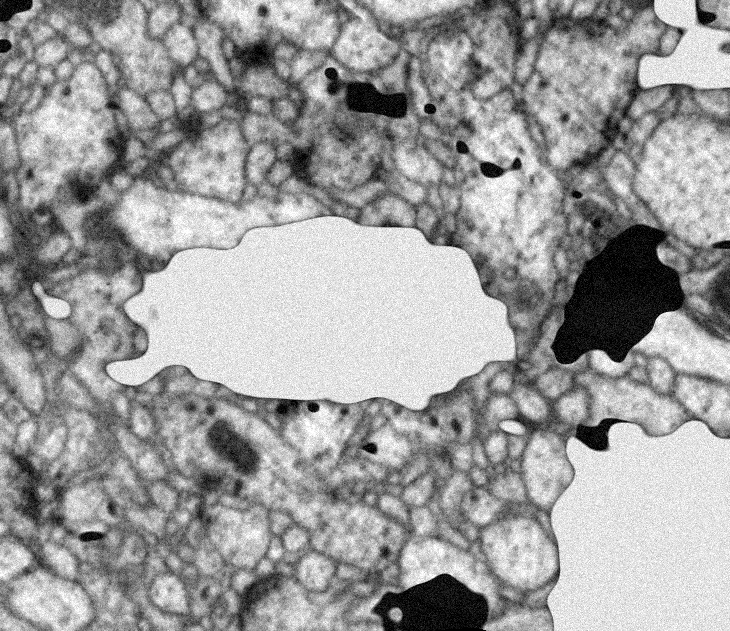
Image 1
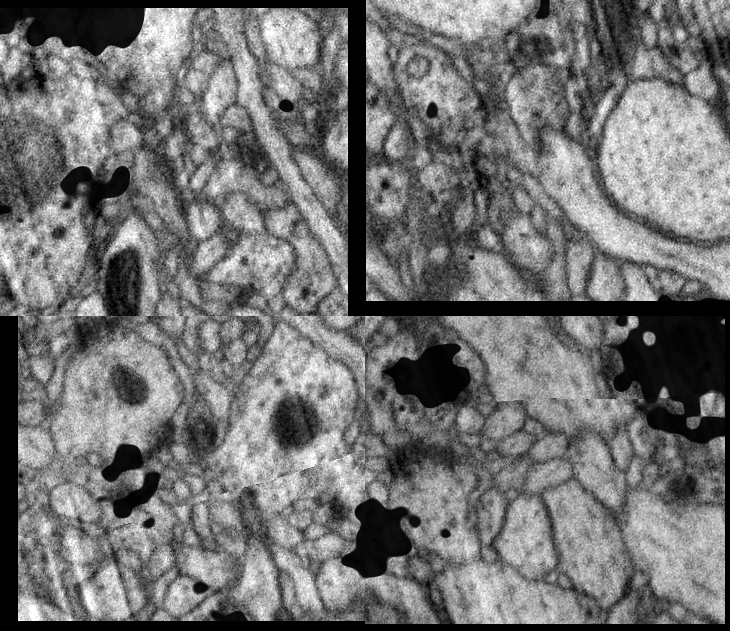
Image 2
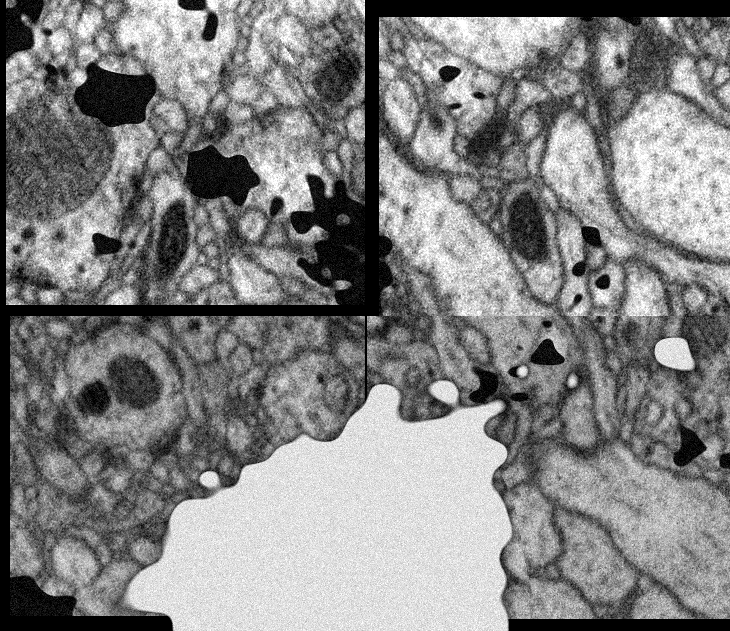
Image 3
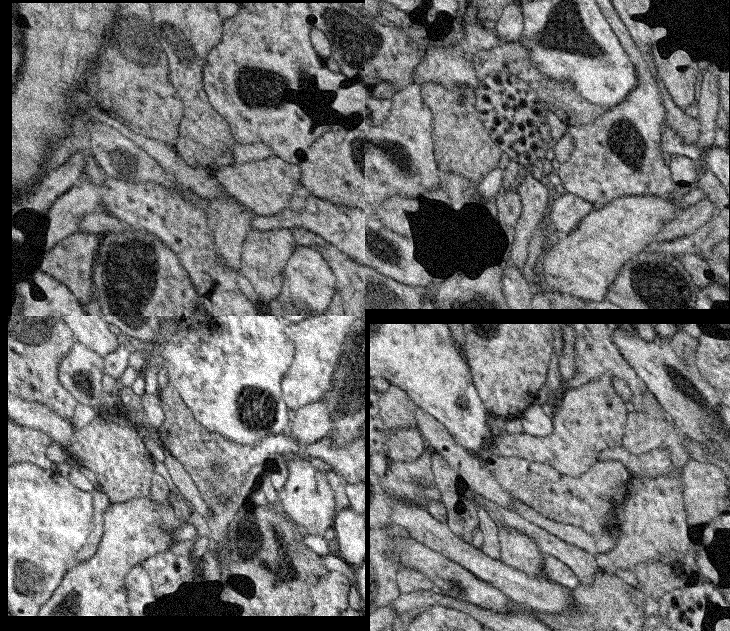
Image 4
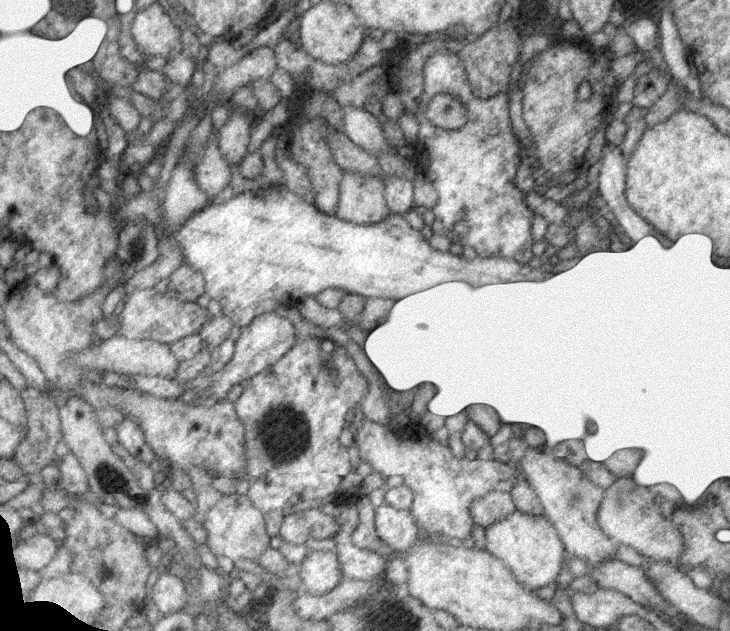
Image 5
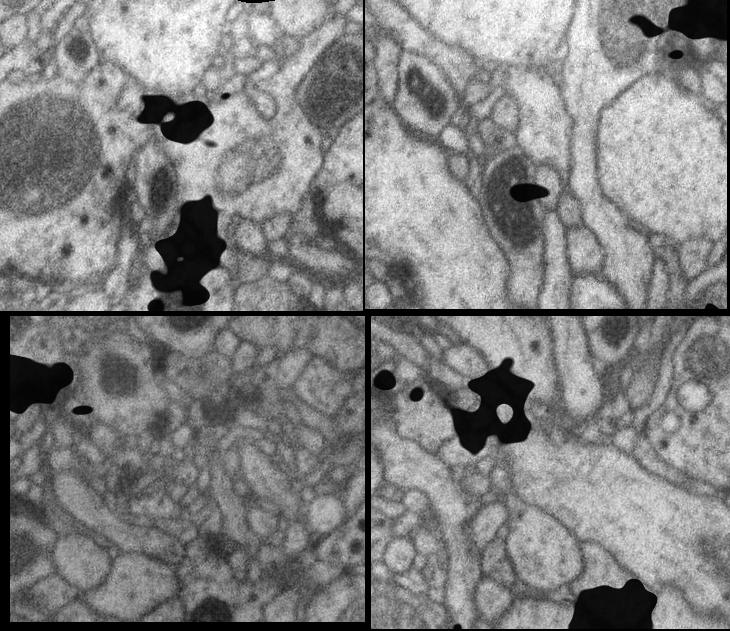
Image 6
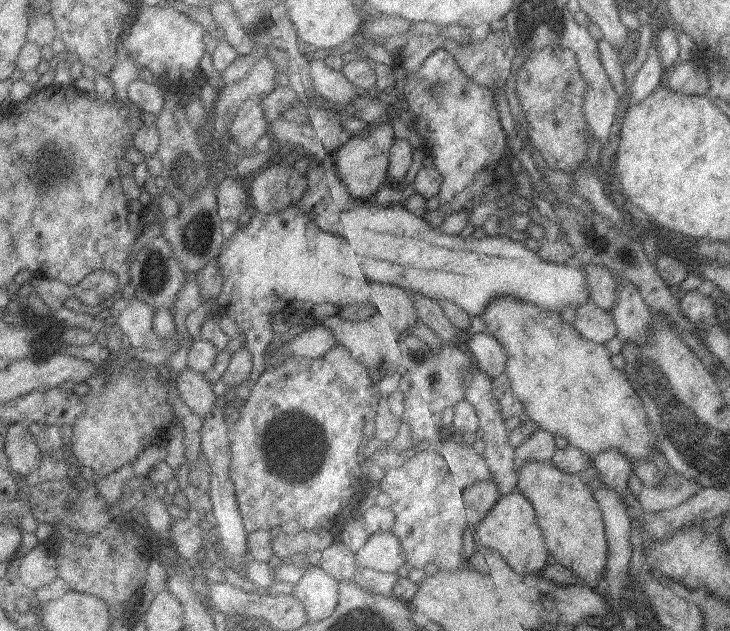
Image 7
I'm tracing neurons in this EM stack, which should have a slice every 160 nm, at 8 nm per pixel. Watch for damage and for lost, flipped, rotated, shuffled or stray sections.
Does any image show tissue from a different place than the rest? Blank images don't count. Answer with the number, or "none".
4

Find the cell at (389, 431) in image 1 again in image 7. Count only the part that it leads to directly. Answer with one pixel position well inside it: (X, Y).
(436, 498)

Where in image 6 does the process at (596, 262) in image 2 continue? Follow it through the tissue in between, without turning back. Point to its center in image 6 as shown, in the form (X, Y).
(585, 255)

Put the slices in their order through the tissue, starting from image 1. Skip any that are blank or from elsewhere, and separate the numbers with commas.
1, 5, 7, 2, 3, 6

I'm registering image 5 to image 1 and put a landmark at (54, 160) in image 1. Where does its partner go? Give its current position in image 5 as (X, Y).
(33, 151)

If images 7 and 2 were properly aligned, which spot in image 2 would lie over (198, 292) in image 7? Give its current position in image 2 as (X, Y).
(164, 288)

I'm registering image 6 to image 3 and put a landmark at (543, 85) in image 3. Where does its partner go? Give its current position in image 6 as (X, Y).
(530, 71)

